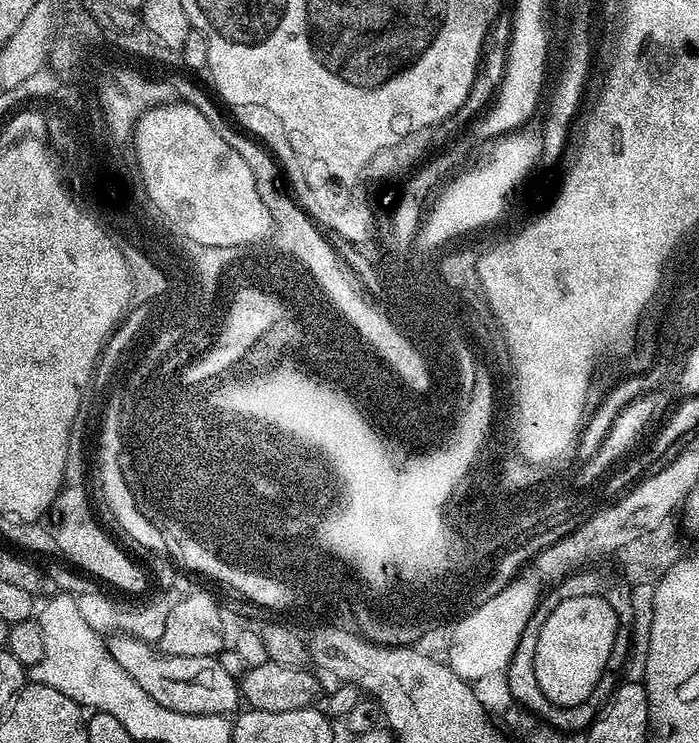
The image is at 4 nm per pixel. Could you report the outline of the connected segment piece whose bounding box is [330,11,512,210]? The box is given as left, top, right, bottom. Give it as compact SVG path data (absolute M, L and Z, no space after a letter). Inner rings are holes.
M507 11L506 13L500 12L496 16L493 15L489 19L489 29L484 33L481 64L476 70L470 93L466 96L466 102L452 117L448 117L441 124L414 130L413 134L406 134L405 137L393 141L392 144L380 144L380 148L376 148L376 152L368 152L368 160L360 160L360 172L356 172L356 180L352 180L352 184L344 184L344 180L340 180L340 184L336 184L336 176L340 176L340 172L336 172L336 156L330 156L330 192L344 192L344 206L346 206L344 210L350 210L348 206L350 206L350 198L354 194L350 190L354 190L358 184L371 184L374 180L394 175L402 164L414 161L416 156L422 155L430 145L434 147L432 148L434 150L448 146L459 137L461 133L459 131L463 127L465 129L491 103L504 76L511 32L512 16Z

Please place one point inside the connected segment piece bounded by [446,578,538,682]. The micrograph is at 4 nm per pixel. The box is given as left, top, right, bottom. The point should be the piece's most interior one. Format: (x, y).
(483, 643)

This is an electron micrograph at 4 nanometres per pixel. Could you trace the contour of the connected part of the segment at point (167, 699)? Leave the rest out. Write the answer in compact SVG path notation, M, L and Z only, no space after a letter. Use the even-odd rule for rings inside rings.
M128 633L109 635L106 647L114 662L118 662L118 666L122 666L122 670L126 670L126 674L130 674L130 678L134 678L134 682L138 682L138 686L142 686L142 690L146 690L146 694L158 702L158 706L166 706L166 710L174 710L178 714L231 717L241 707L242 697L237 677L226 674L216 656L161 654L149 641Z

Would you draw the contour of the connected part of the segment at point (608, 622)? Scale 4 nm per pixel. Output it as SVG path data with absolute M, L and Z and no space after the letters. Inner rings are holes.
M570 597L560 602L550 613L550 618L544 622L542 630L536 637L532 659L534 678L538 678L538 685L542 688L543 694L546 694L546 698L558 707L576 707L579 704L586 704L591 692L605 679L604 672L609 671L610 652L615 649L616 633L621 631L621 628L613 607L602 597Z

